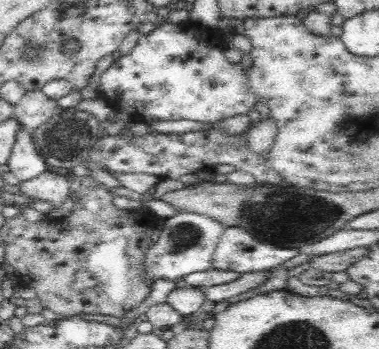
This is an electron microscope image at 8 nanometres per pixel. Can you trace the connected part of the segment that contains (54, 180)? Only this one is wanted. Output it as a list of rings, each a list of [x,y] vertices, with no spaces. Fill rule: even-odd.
[[[48,169],[43,174],[19,182],[17,189],[32,199],[48,200],[59,207],[68,194],[70,177],[67,172]]]

